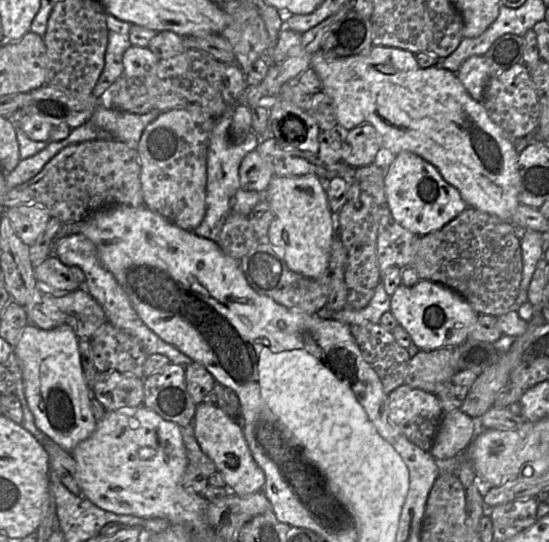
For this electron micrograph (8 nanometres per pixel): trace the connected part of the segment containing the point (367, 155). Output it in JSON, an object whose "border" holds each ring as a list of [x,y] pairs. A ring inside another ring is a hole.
{"border":[[[363,124],[350,130],[340,128],[340,133],[349,145],[349,154],[342,162],[355,168],[373,164],[382,147],[381,138],[372,125]]]}

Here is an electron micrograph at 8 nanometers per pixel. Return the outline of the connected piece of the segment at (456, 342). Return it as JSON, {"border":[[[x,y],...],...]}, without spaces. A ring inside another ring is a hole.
{"border":[[[420,279],[412,287],[399,285],[390,296],[389,312],[409,333],[412,342],[424,351],[459,346],[467,340],[469,330],[479,315],[457,292],[425,279]]]}

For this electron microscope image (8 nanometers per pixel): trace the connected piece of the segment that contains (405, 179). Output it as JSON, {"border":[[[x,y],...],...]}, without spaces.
{"border":[[[402,151],[385,170],[386,205],[402,227],[417,236],[437,231],[468,208],[459,191],[450,185],[429,162],[418,155]]]}

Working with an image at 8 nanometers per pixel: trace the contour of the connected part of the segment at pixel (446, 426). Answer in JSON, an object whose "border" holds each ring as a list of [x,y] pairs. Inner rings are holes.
{"border":[[[455,409],[445,412],[430,449],[435,459],[448,459],[464,451],[473,439],[473,418]]]}

